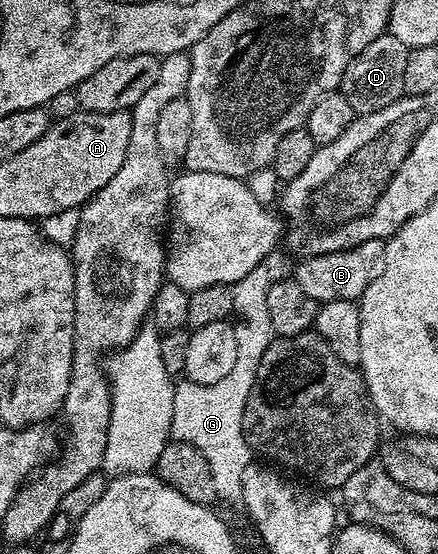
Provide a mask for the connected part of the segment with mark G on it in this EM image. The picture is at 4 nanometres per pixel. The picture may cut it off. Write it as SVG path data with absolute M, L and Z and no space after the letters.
M265 264L257 266L232 286L233 326L238 356L231 374L213 385L195 384L184 379L176 385L174 392L170 437L177 442L189 443L203 452L211 464L211 476L215 476L215 484L222 495L240 495L243 468L253 461L252 450L243 433L243 412L257 382L263 354L276 337L267 309L267 294L273 281L273 275L267 267Z

